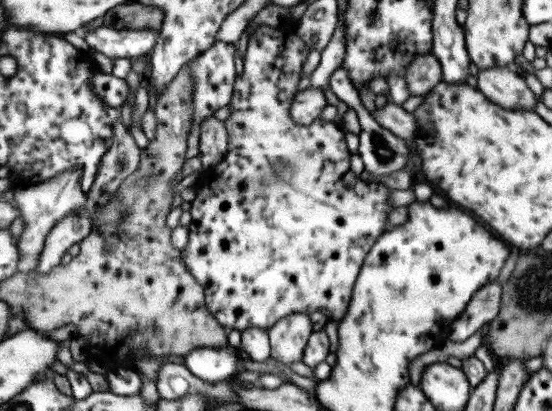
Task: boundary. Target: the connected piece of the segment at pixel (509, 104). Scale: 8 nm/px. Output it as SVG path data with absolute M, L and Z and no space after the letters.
M512 67L484 68L478 71L476 89L493 104L507 110L533 111L536 100L524 77Z

